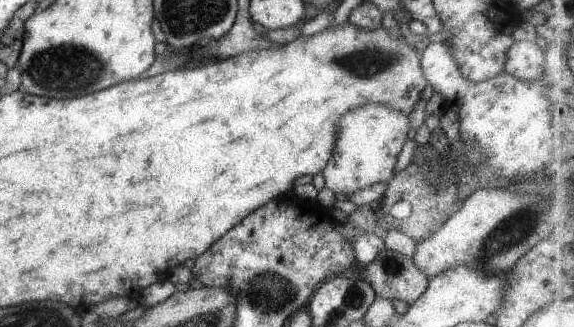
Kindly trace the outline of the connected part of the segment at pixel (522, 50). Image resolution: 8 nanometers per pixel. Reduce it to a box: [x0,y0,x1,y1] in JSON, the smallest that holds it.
[504,40,544,81]

